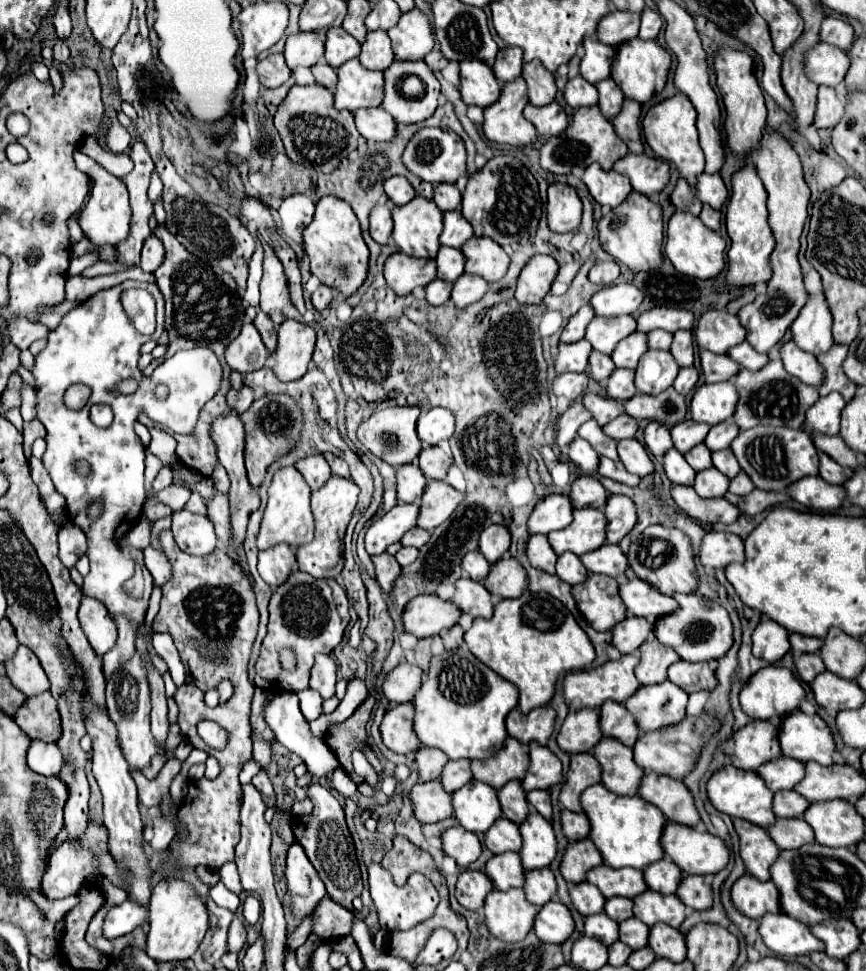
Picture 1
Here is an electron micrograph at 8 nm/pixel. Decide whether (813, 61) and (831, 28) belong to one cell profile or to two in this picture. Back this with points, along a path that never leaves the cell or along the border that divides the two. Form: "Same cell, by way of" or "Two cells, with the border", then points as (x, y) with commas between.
Two cells, with the border (819, 42), (828, 43), (828, 45), (833, 45), (834, 47), (837, 47), (838, 49), (847, 52)

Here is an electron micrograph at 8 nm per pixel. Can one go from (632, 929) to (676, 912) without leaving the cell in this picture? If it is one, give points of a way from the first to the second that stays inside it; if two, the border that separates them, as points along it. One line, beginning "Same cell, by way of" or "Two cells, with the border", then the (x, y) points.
Two cells, with the border (633, 916), (636, 917), (636, 919), (643, 921), (650, 928)

